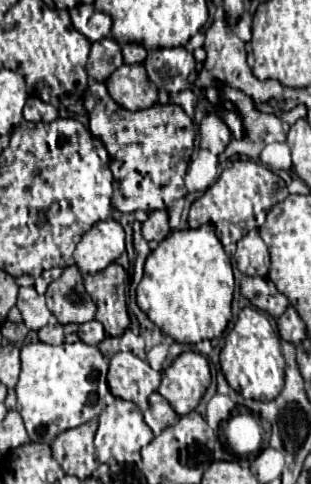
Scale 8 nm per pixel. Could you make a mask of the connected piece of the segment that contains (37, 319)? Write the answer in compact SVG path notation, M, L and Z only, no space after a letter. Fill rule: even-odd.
M33 286L19 288L19 298L17 298L17 308L23 314L23 324L29 330L39 330L47 326L51 312L45 306L45 296L39 296Z

